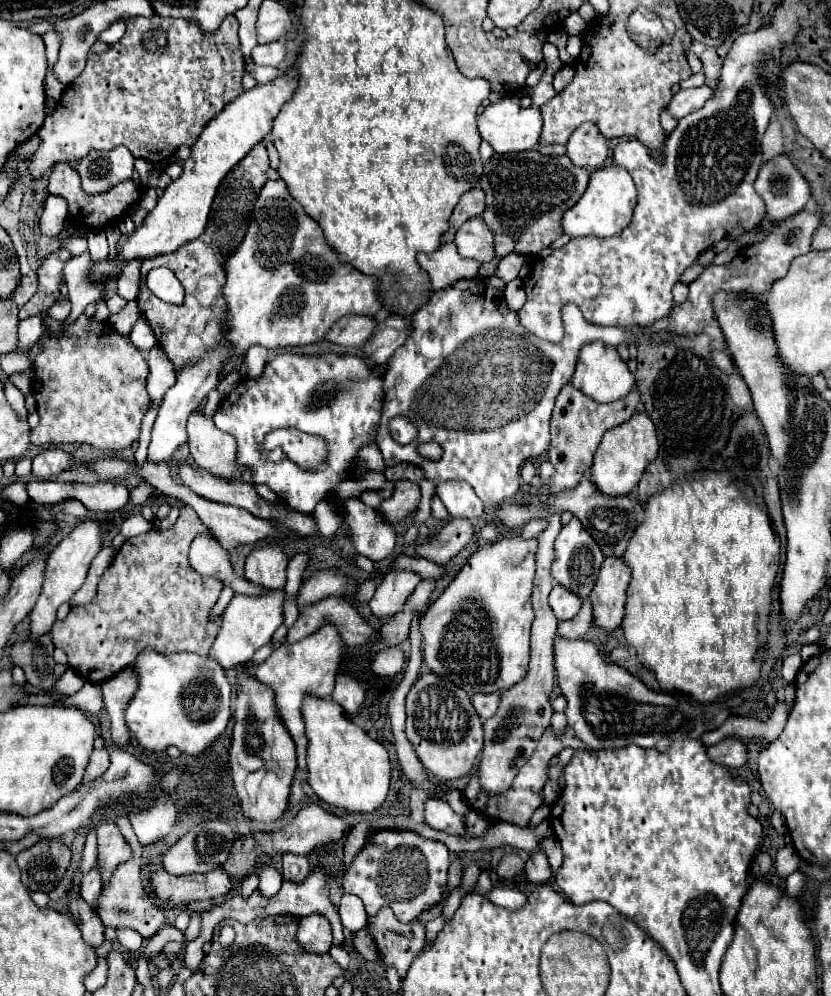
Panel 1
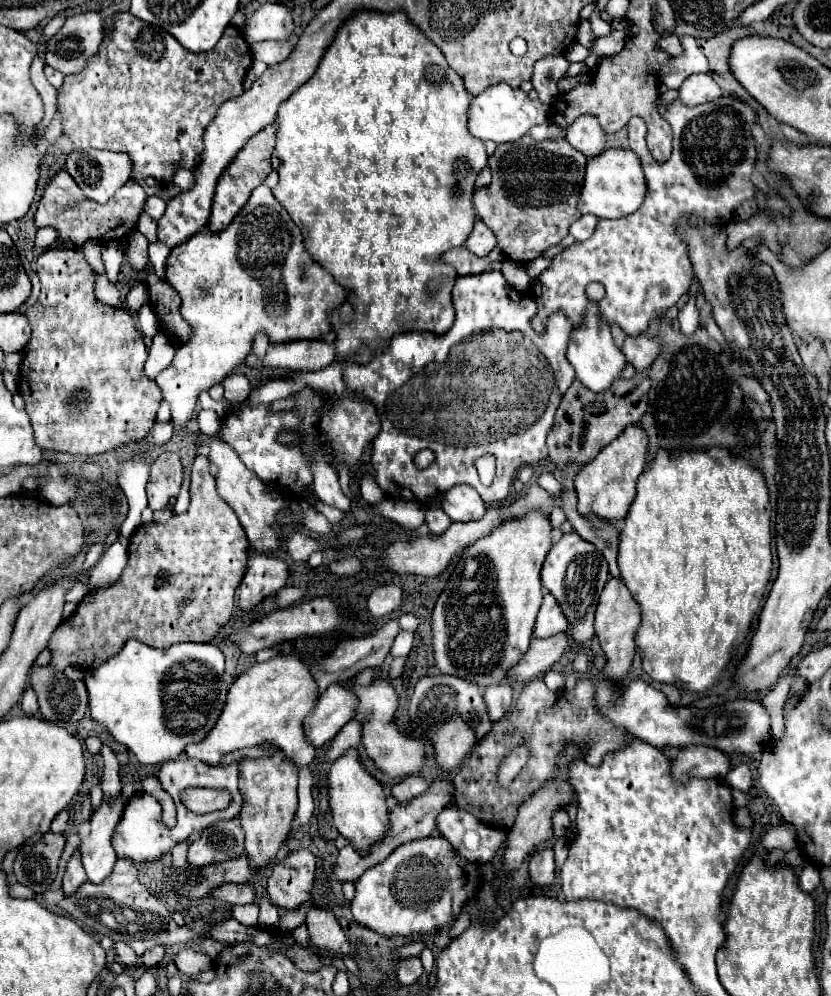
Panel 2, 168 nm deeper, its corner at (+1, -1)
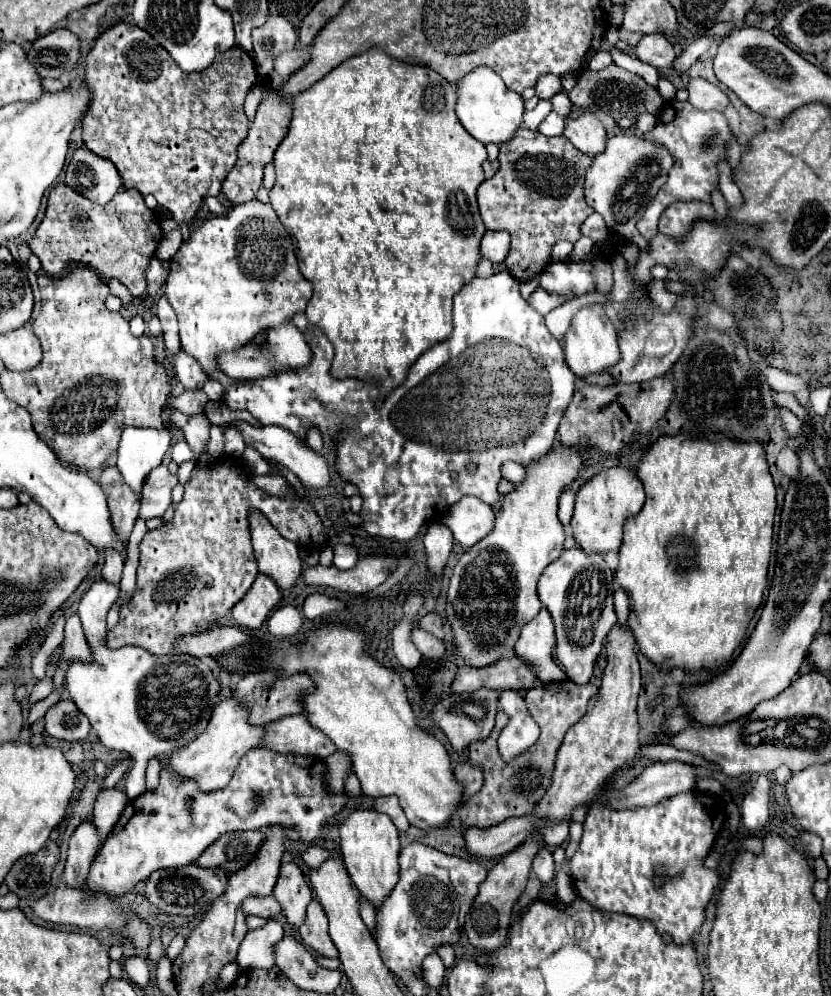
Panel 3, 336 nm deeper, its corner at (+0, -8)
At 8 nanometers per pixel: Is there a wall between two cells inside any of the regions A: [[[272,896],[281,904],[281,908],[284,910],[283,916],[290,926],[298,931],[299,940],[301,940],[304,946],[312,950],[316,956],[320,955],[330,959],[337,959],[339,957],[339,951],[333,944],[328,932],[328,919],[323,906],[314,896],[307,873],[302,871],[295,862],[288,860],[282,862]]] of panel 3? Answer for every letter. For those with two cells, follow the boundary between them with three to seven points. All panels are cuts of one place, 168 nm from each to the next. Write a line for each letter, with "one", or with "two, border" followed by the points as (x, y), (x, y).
A: two, border (314, 896), (308, 903), (304, 921), (297, 930)

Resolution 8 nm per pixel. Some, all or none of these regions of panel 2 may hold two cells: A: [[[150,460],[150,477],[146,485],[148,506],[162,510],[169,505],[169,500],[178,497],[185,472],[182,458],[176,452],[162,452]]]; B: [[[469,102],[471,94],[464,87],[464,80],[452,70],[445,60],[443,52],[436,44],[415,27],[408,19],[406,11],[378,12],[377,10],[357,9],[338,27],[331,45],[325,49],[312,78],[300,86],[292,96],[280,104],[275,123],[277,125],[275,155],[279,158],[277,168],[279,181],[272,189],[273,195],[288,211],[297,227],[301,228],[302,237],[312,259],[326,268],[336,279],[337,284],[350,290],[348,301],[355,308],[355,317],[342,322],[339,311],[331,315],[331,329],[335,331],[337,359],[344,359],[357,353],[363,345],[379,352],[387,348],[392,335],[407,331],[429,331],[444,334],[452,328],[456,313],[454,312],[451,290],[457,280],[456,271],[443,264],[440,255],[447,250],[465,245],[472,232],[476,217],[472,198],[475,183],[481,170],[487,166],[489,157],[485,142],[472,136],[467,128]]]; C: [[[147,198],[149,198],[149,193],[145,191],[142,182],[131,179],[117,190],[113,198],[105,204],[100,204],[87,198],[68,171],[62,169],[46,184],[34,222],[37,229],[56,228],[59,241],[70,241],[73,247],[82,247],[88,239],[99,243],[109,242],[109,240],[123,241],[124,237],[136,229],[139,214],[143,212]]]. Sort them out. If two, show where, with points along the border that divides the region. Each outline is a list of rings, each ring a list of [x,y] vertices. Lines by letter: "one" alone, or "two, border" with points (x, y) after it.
A: one
B: one
C: one

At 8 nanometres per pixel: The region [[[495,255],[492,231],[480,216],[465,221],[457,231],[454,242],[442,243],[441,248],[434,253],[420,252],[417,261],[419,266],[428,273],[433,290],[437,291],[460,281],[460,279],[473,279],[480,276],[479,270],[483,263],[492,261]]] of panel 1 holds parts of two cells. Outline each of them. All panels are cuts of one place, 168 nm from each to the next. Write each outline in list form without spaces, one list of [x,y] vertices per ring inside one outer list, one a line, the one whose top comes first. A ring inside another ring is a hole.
[[[482,216],[465,221],[457,231],[454,243],[460,255],[482,263],[492,261],[496,255],[492,231]]]
[[[454,242],[442,243],[434,253],[418,254],[419,266],[428,273],[434,291],[443,289],[460,279],[473,279],[480,276],[483,265],[477,259],[463,257]]]

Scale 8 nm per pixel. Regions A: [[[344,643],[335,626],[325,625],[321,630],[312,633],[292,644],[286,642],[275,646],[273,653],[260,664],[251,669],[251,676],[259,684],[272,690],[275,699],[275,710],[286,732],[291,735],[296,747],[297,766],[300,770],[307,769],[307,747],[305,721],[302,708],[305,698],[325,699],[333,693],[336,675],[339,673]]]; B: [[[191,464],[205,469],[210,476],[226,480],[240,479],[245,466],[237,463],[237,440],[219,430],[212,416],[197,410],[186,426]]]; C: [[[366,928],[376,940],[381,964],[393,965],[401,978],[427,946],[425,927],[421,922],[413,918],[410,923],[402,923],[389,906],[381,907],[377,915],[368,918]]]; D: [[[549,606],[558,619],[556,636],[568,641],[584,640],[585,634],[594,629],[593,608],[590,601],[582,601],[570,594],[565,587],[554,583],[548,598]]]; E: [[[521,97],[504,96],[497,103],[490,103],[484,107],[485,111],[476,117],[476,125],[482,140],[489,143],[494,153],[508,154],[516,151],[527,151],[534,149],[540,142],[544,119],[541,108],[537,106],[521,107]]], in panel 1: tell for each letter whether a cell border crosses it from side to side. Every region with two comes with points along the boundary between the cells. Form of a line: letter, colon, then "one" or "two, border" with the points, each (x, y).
A: one
B: one
C: one
D: two, border (583, 601), (574, 616), (559, 622)
E: one

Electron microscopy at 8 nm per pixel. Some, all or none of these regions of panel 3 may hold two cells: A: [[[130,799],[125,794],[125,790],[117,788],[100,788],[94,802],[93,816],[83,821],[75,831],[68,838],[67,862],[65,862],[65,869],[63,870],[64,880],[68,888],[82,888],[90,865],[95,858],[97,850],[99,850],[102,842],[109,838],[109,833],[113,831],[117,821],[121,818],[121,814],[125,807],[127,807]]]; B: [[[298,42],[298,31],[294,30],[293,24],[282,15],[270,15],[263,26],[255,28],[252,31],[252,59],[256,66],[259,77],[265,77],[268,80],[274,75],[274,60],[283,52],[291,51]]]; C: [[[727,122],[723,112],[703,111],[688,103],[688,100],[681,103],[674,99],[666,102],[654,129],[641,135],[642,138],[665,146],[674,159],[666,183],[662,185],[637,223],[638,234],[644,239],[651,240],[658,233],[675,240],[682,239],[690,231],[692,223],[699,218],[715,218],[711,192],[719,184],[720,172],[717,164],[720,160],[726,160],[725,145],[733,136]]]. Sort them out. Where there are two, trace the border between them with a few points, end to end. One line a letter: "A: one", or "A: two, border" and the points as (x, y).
A: two, border (90, 818), (96, 830), (101, 842)
B: one
C: two, border (710, 202), (697, 199), (672, 202), (659, 216), (657, 221), (658, 232)

